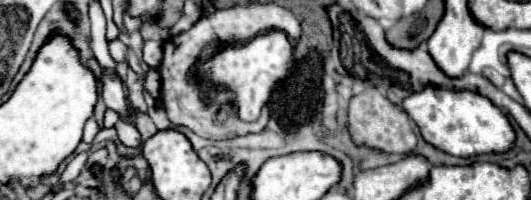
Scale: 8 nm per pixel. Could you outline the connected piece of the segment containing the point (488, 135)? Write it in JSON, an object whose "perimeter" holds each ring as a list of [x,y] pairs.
{"perimeter":[[[427,85],[403,99],[401,105],[411,121],[419,127],[423,139],[449,155],[473,157],[481,153],[503,153],[513,147],[515,133],[509,125],[509,119],[479,93]]]}

